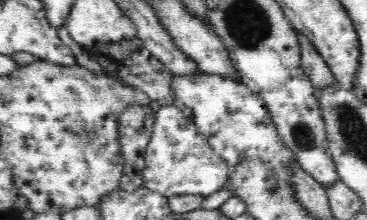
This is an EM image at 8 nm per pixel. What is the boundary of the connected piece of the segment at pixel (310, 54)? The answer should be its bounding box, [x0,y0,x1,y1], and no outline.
[298,32,336,88]

